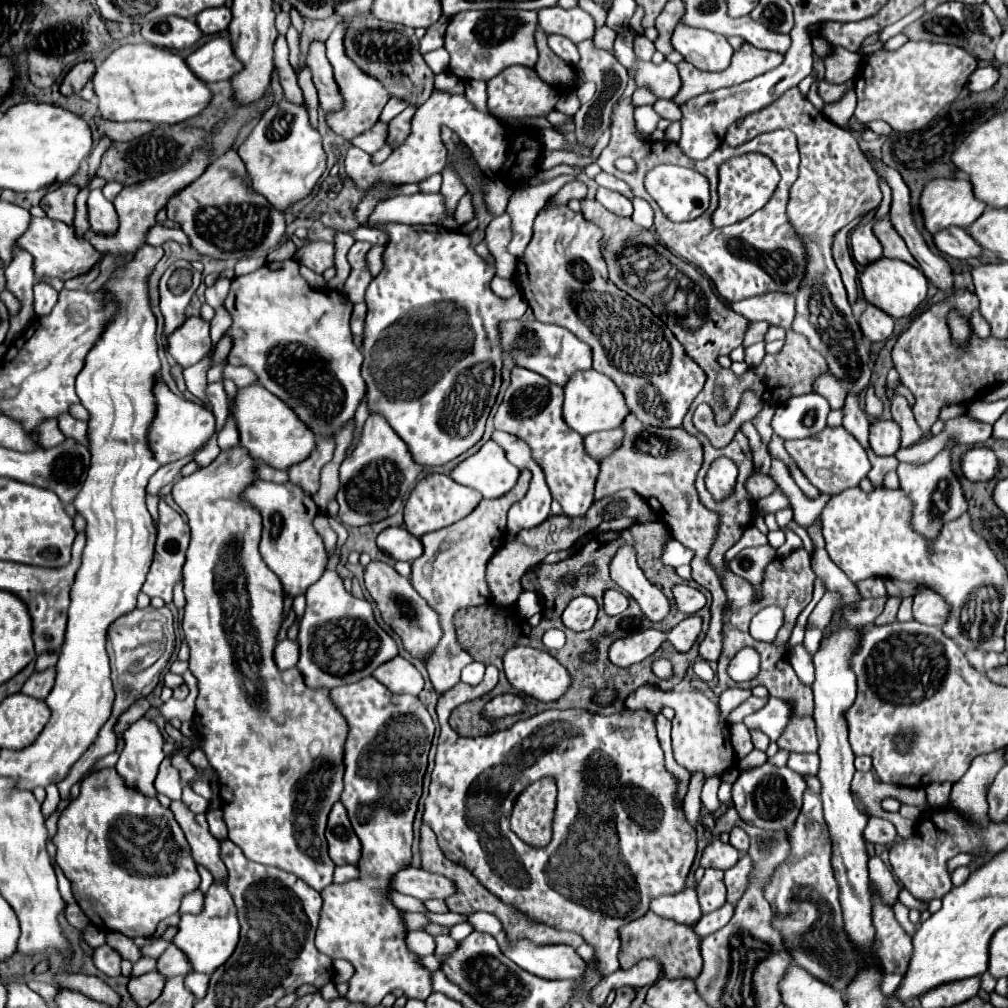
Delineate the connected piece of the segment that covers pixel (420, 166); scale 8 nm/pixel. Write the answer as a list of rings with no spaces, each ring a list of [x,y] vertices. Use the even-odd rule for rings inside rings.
[[[434,91],[432,99],[428,99],[414,115],[412,119],[412,133],[406,139],[404,145],[400,145],[392,155],[382,163],[382,165],[372,165],[370,155],[361,149],[350,145],[344,160],[345,171],[348,177],[356,181],[356,185],[368,193],[370,185],[376,181],[390,181],[390,183],[416,183],[422,181],[424,177],[430,177],[434,173],[440,173],[446,165],[446,149],[440,141],[440,127],[448,125],[455,129],[455,133],[463,133],[463,141],[470,148],[473,157],[477,161],[481,170],[488,177],[495,179],[498,177],[498,169],[504,161],[506,153],[506,133],[502,125],[484,111],[478,111],[466,95],[456,95],[456,93],[446,93],[446,91]]]

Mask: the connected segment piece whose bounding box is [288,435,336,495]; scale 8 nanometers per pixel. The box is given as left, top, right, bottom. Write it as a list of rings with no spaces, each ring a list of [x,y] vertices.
[[[332,435],[332,439],[322,439],[316,447],[316,451],[302,463],[294,465],[288,475],[290,481],[300,485],[300,489],[304,489],[308,495],[314,495],[320,487],[320,469],[332,459],[334,449],[336,449],[336,435]]]

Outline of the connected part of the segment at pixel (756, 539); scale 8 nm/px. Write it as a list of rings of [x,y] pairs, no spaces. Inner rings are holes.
[[[755,526],[746,528],[741,539],[725,553],[725,560],[729,563],[742,549],[768,544],[766,535],[763,535]]]

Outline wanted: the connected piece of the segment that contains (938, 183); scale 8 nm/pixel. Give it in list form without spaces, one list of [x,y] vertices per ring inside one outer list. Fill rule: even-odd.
[[[934,179],[932,183],[928,183],[922,191],[920,197],[920,207],[922,207],[922,215],[924,215],[924,225],[926,229],[934,235],[950,225],[956,227],[970,227],[986,209],[986,203],[974,197],[972,191],[972,183],[968,179]]]

